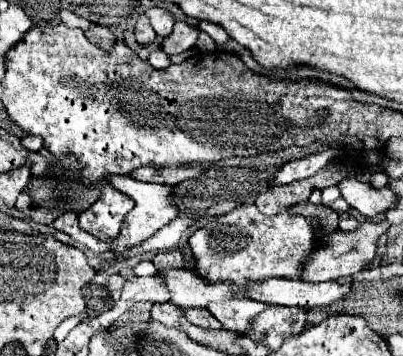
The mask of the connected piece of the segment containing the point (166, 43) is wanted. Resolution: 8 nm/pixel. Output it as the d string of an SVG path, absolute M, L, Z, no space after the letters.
M178 21L178 23L174 25L172 35L168 35L168 37L162 41L162 49L164 49L168 55L184 53L184 51L188 51L188 49L192 49L192 47L196 45L196 37L198 37L198 29L196 29L196 27L190 27L188 23Z

